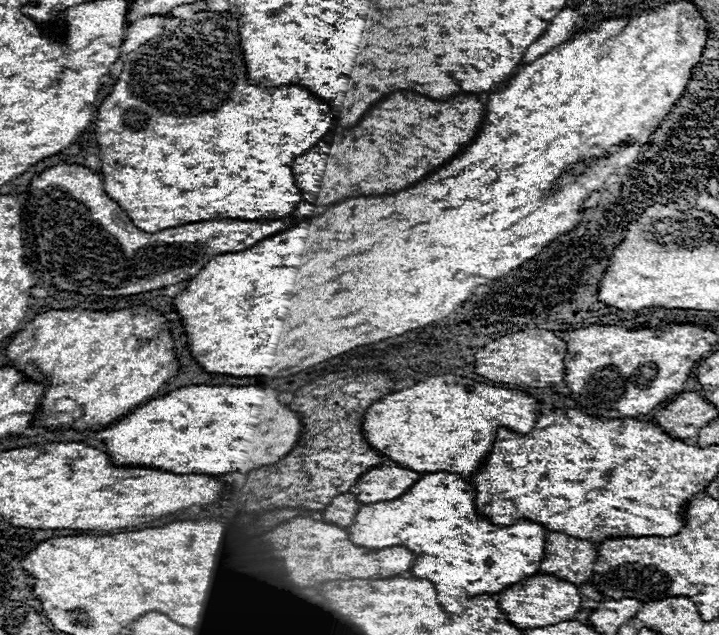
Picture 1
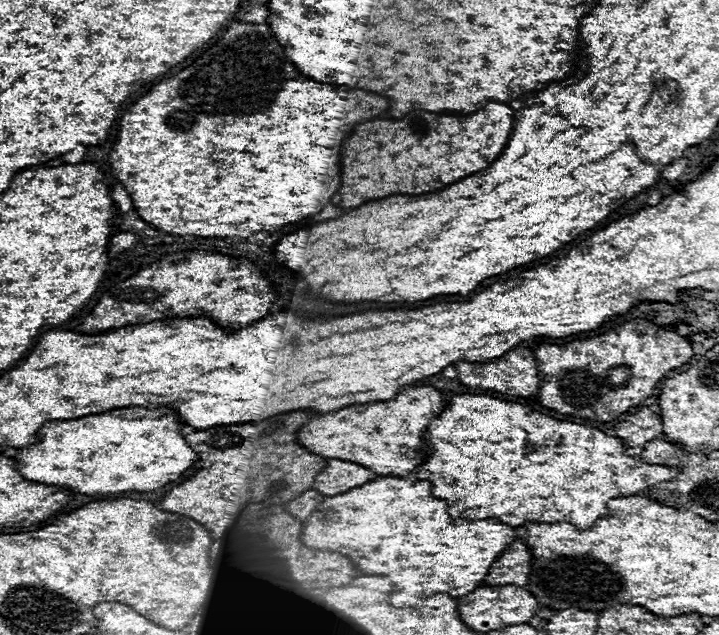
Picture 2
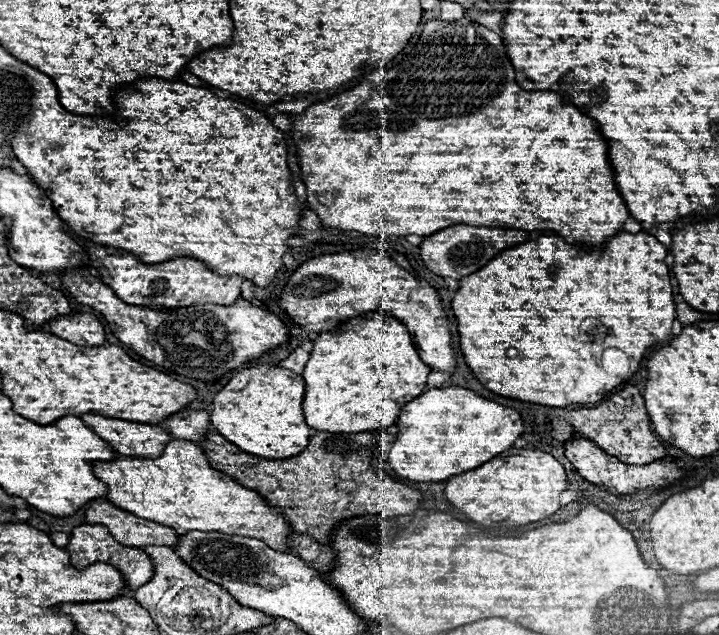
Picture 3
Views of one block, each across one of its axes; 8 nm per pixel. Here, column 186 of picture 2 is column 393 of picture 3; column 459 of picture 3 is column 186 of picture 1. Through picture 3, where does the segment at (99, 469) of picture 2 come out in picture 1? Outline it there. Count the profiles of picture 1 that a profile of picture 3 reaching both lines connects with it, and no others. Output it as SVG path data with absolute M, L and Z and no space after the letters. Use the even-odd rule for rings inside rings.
M186 386L166 396L154 398L132 410L112 426L98 430L96 438L106 444L106 454L114 466L156 468L174 474L246 474L266 464L274 464L294 448L302 432L298 416L278 402L278 392L262 386Z

